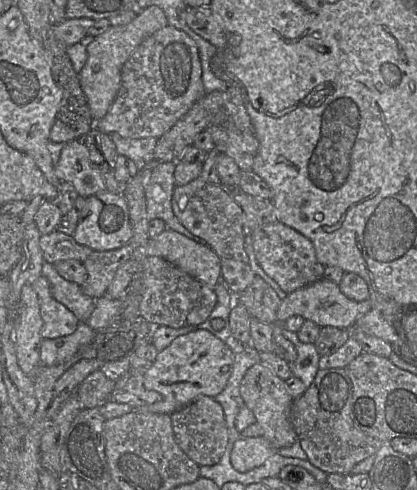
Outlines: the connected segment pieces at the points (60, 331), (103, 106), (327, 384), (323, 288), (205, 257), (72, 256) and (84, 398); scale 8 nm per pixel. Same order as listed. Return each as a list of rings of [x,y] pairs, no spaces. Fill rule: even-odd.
[[[53,296],[41,300],[41,316],[43,340],[70,335],[80,323],[78,318]]]
[[[158,6],[139,10],[128,24],[111,26],[106,32],[94,38],[88,46],[88,60],[78,74],[80,86],[88,100],[92,117],[102,119],[109,111],[121,86],[122,69],[135,49],[149,36],[168,25],[164,11]]]
[[[347,367],[329,368],[318,370],[312,384],[303,395],[294,399],[292,405],[292,422],[297,433],[298,440],[308,455],[308,460],[327,473],[352,473],[352,469],[366,458],[376,455],[384,442],[374,438],[354,423],[353,384],[349,377]]]
[[[320,279],[303,288],[289,293],[279,307],[277,322],[285,323],[294,315],[300,315],[306,320],[317,323],[320,327],[333,326],[340,329],[350,329],[355,326],[356,320],[366,314],[372,308],[370,299],[357,302],[346,297],[338,284]]]
[[[166,229],[148,242],[147,256],[157,256],[214,289],[221,276],[221,258],[206,244]]]
[[[57,230],[41,235],[39,245],[44,261],[52,265],[64,260],[83,263],[93,252],[92,249],[78,244],[72,236]]]
[[[101,370],[88,376],[76,389],[84,409],[98,408],[106,403],[115,389],[116,381],[109,379]]]

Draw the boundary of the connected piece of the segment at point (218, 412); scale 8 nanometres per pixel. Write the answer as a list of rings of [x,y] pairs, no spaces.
[[[200,396],[171,414],[176,442],[199,466],[217,464],[229,441],[229,430],[223,407],[211,396]]]

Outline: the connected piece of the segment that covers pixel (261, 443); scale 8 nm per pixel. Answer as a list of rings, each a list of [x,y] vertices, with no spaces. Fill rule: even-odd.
[[[263,436],[239,438],[233,446],[231,463],[239,472],[247,472],[261,466],[279,450]]]

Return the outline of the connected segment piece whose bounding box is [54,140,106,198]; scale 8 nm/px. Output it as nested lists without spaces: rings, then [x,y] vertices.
[[[73,140],[64,145],[54,172],[61,182],[70,183],[84,198],[106,191],[102,175],[89,160],[83,140]]]

